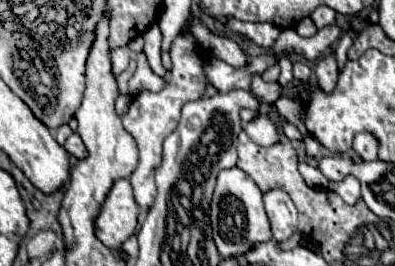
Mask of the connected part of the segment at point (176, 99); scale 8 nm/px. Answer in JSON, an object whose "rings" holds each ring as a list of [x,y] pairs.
{"rings":[[[183,32],[171,46],[171,62],[173,68],[169,72],[169,82],[167,86],[153,94],[153,92],[139,92],[137,98],[133,98],[129,112],[123,116],[123,126],[127,132],[133,134],[133,138],[137,140],[139,146],[139,164],[135,168],[135,172],[131,174],[131,184],[133,184],[133,192],[135,192],[135,200],[141,208],[151,208],[157,188],[155,188],[155,168],[157,164],[161,164],[161,144],[163,140],[177,128],[179,116],[181,116],[181,108],[189,102],[189,100],[199,100],[203,96],[203,90],[207,86],[207,80],[203,76],[203,60],[197,56],[195,52],[197,42],[193,40],[193,36],[189,36],[187,32]]]}

